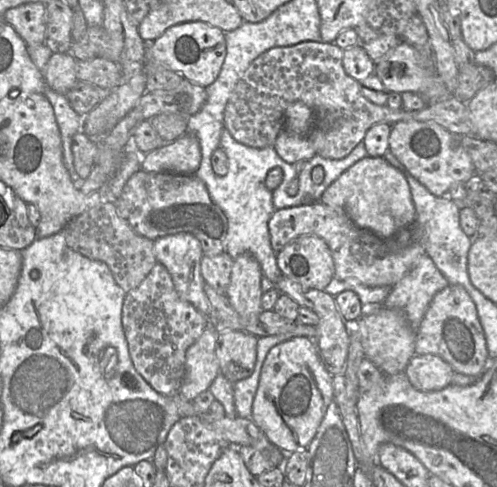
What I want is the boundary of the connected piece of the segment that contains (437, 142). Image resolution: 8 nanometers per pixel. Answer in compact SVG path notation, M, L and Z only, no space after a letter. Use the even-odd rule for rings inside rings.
M401 121L391 126L388 145L415 179L436 197L443 197L453 184L465 183L475 173L469 154L460 144L461 136L435 122Z

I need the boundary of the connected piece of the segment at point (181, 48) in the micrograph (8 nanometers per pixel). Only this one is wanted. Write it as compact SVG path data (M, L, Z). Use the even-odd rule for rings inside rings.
M201 21L174 25L159 38L147 43L146 61L154 59L179 73L184 79L204 88L218 78L227 54L225 32Z

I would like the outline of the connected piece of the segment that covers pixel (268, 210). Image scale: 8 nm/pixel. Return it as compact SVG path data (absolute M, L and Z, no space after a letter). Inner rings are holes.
M227 129L223 130L222 132L220 146L227 155L227 159L228 159L227 174L223 177L217 176L214 173L214 171L212 172L210 171L211 166L212 166L212 164L210 163L208 167L209 171L205 169L206 176L204 178L202 176L199 176L198 178L204 182L212 201L223 211L223 213L225 214L227 218L228 230L227 230L227 235L225 239L225 251L233 259L237 258L237 256L239 256L240 254L244 252L249 252L256 258L262 271L261 290L262 290L262 293L264 293L275 288L275 284L278 282L279 278L282 275L276 264L276 253L277 252L275 252L272 249L270 236L269 236L269 230L268 230L268 223L273 212L277 209L296 207L296 206L301 206L303 204L309 204L312 202L320 201L325 190L336 179L338 179L343 172L345 172L348 168L350 168L357 161L367 157L368 154L365 149L364 143L362 141L350 152L349 155L347 155L345 158L342 158L342 159L338 159L338 160L327 159L319 155L315 155L313 158L305 162L303 168L297 174L295 165L289 164L285 162L284 160L282 160L278 156L277 152L275 151L273 147L266 147L266 148L259 149L259 148L246 146L244 144L237 142L232 137L232 135ZM317 166L322 167L324 170L324 179L322 183L318 185L314 184L311 178L311 172ZM275 167L281 168L283 172L283 178L282 178L280 185L275 190L270 191L265 186L265 179L266 179L267 173ZM293 179L298 180L299 190L295 196L290 196L287 193L287 187Z

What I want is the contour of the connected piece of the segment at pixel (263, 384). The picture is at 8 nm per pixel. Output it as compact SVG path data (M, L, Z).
M293 337L275 345L269 350L261 369L251 419L267 439L284 453L290 454L307 449L317 433L329 404L334 399L332 377L313 339Z

